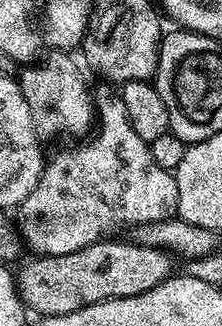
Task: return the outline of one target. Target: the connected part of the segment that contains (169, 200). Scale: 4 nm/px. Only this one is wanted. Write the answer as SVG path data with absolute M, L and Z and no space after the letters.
M105 89L96 90L95 117L97 122L91 139L74 144L77 145L74 149L65 149L53 158L50 156L39 183L35 183L35 191L31 191L31 195L27 195L19 207L21 240L28 248L30 245L34 249L34 254L54 257L93 245L108 225L136 227L177 217L179 187L176 176L151 159L149 142L135 135L120 96Z

